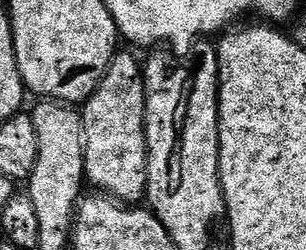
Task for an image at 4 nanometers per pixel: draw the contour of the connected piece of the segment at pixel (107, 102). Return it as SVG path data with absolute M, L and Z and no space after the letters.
M115 52L108 71L102 76L92 96L81 106L82 138L86 144L85 180L95 185L99 194L134 207L146 197L146 82L144 69L130 53Z

